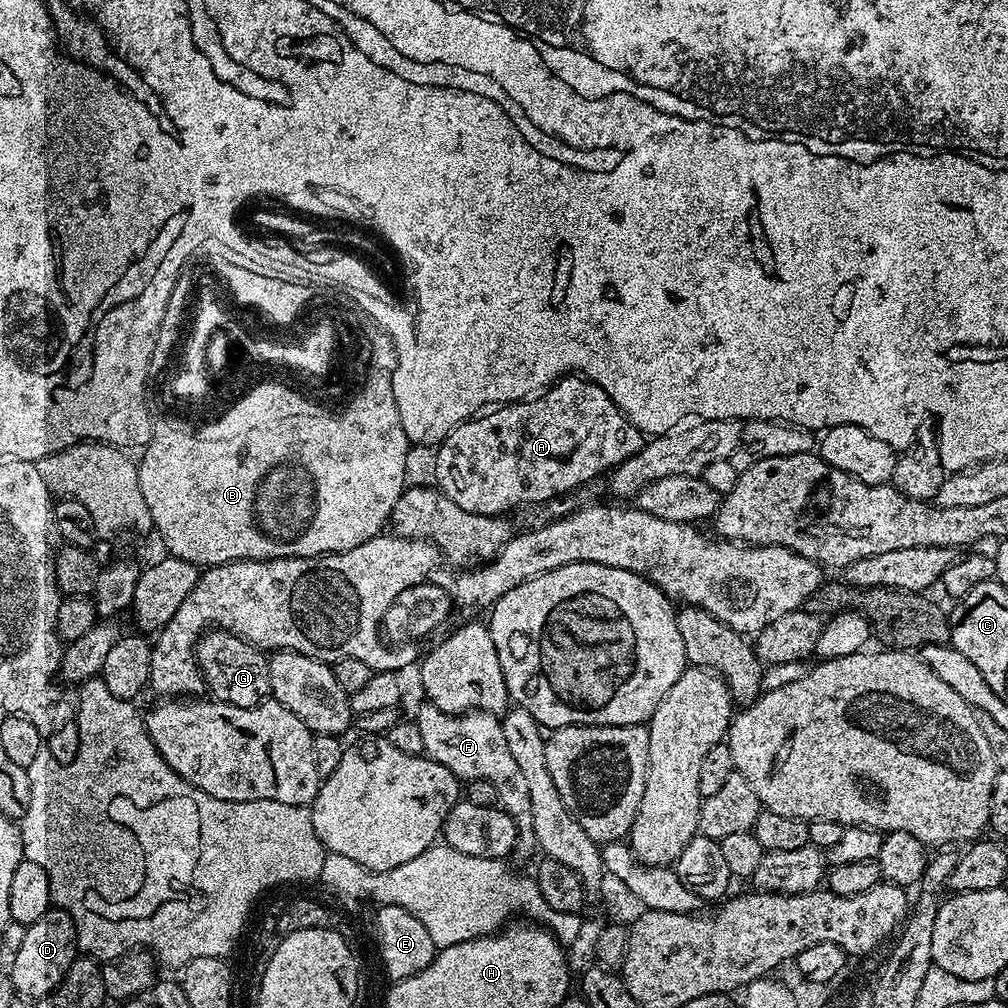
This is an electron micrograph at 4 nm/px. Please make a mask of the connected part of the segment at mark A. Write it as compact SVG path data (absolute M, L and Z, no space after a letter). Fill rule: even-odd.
M568 374L551 385L541 398L529 398L485 411L465 420L439 445L436 480L441 492L470 514L499 516L519 504L544 504L579 484L635 456L642 447L642 434L593 380Z

